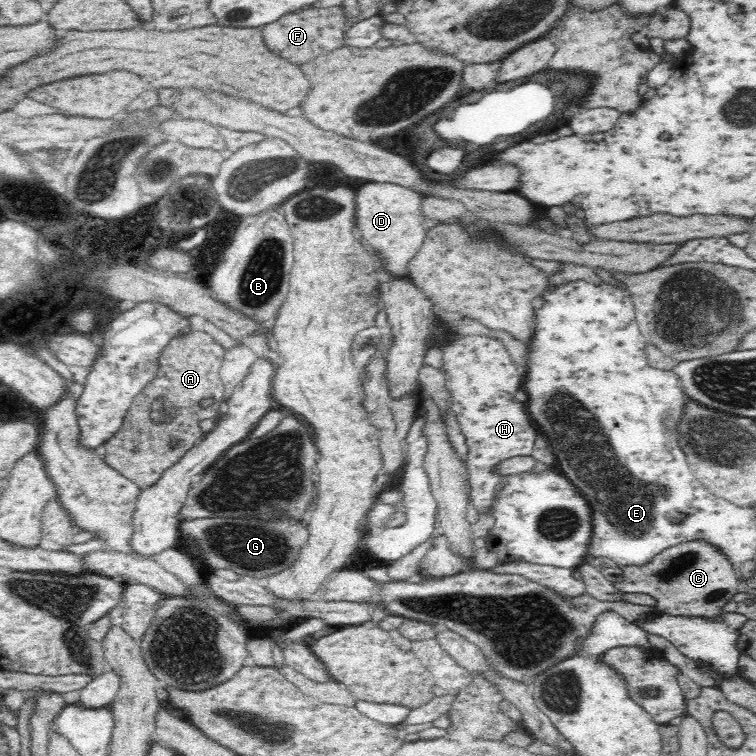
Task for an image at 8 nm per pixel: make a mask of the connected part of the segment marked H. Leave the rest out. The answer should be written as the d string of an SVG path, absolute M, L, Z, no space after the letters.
M452 334L452 340L443 343L442 361L444 368L441 374L452 392L451 409L456 422L468 445L466 465L468 468L472 505L478 512L488 511L493 504L494 488L503 480L496 468L504 460L531 456L536 430L530 416L522 410L522 402L514 400L514 394L520 390L522 374L516 364L510 360L510 354L495 338L476 335L458 336Z

